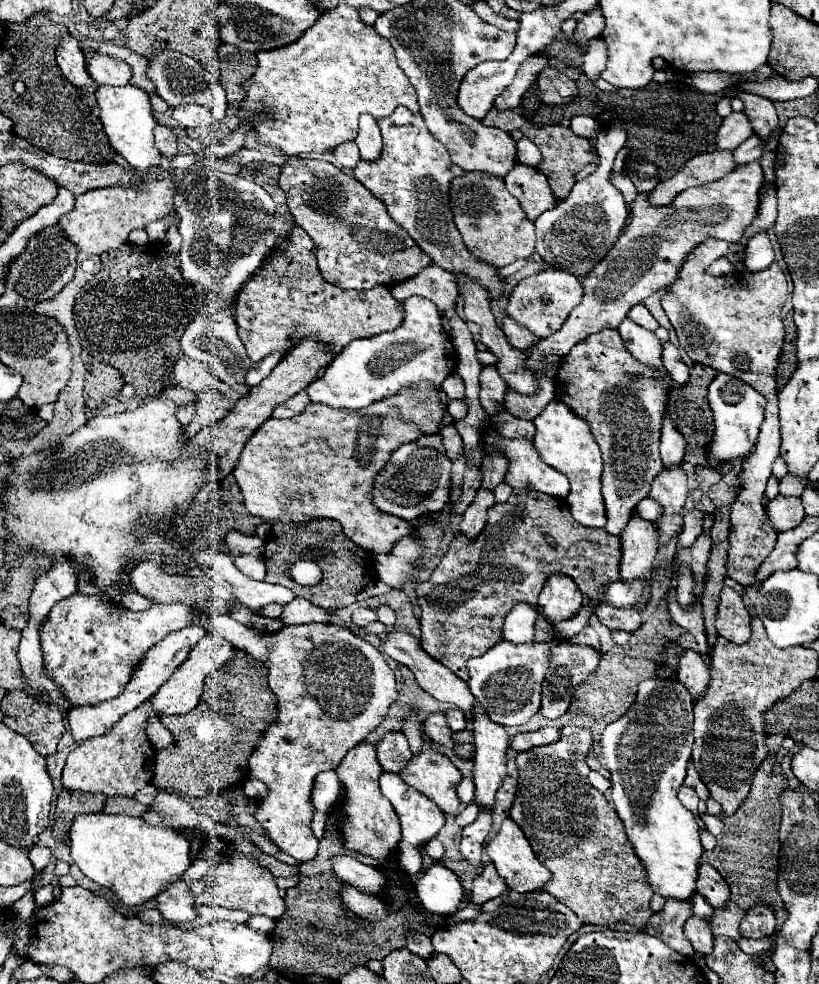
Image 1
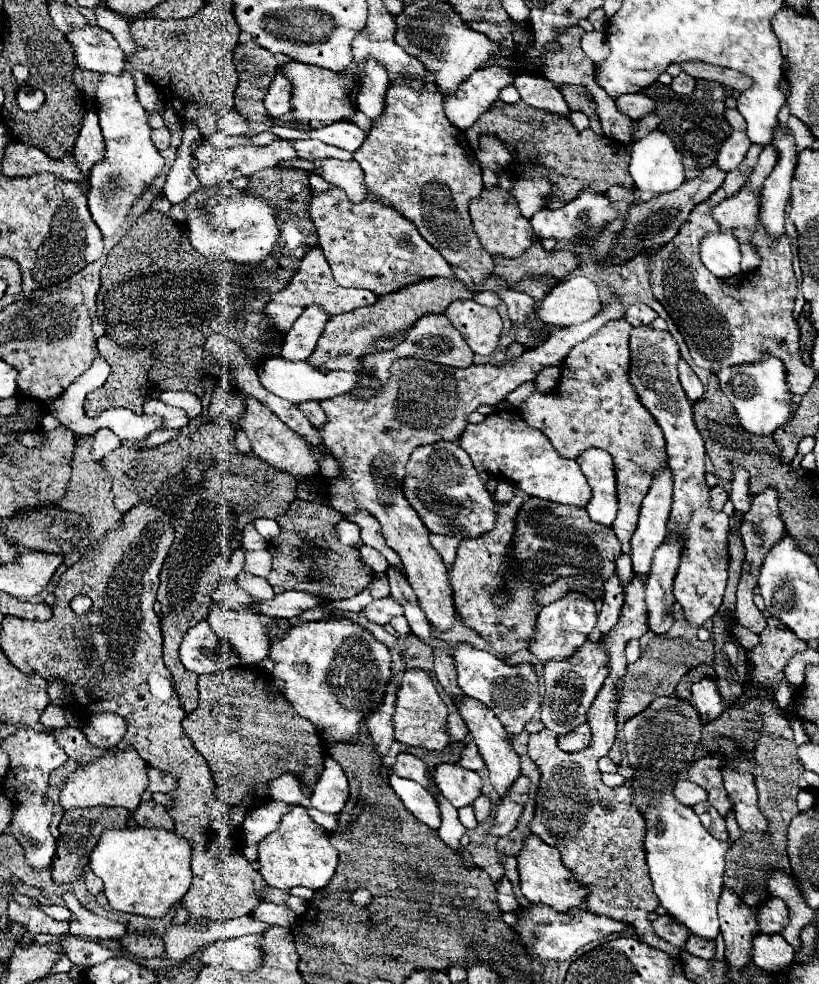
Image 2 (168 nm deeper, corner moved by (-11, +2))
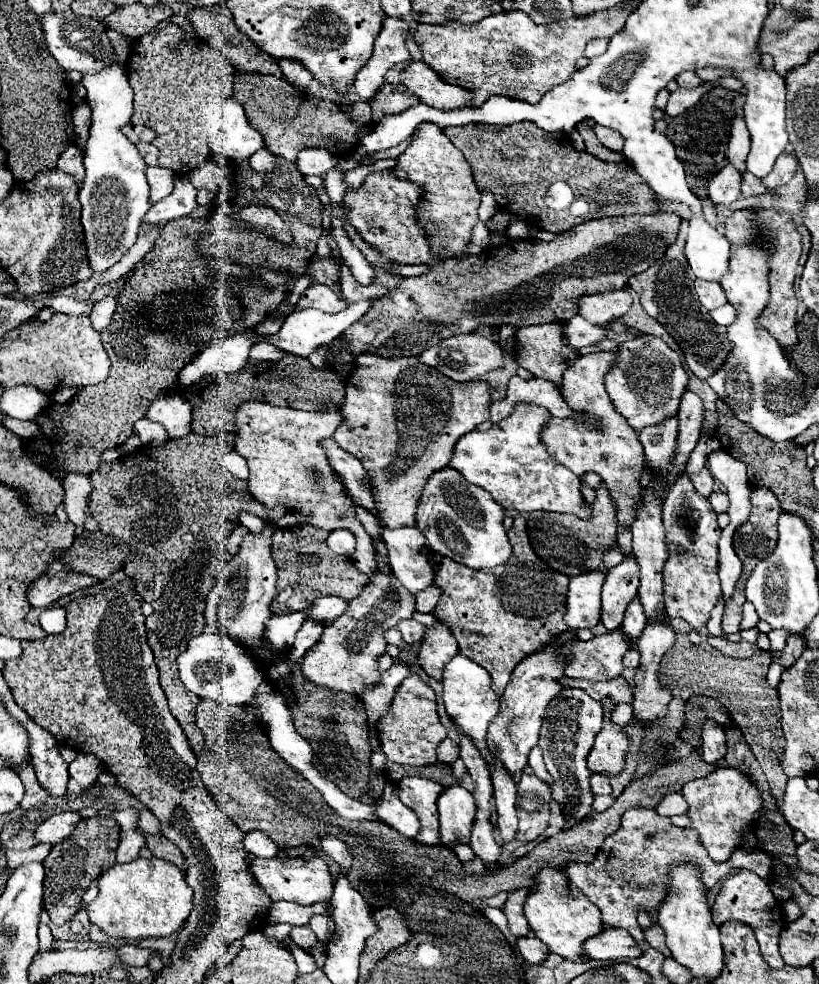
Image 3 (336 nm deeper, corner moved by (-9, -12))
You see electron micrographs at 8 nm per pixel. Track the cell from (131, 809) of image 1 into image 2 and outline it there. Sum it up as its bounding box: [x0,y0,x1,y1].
[130,800,174,830]

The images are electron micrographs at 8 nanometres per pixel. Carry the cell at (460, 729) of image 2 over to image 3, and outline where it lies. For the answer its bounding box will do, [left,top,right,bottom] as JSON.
[438,738,458,764]

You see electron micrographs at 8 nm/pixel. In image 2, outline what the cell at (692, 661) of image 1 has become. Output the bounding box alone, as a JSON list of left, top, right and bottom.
[692,676,724,722]

